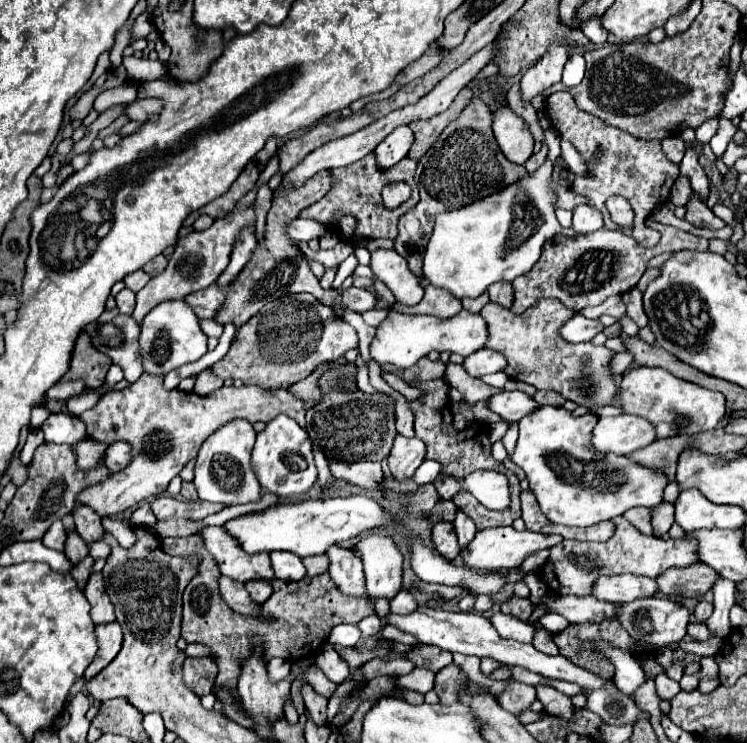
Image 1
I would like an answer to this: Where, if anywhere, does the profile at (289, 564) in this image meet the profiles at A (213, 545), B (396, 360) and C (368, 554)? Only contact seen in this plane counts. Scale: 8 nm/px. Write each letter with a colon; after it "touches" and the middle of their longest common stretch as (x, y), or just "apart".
A: touches (271, 565)
B: apart
C: apart

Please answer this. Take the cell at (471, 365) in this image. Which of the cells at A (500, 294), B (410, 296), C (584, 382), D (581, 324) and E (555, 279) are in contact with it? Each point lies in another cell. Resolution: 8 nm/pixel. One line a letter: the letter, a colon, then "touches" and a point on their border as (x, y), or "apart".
A: apart
B: apart
C: touches (499, 353)
D: apart
E: apart

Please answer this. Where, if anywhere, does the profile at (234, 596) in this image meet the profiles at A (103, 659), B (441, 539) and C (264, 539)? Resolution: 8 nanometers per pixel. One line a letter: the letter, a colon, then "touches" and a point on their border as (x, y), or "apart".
A: apart
B: apart
C: apart

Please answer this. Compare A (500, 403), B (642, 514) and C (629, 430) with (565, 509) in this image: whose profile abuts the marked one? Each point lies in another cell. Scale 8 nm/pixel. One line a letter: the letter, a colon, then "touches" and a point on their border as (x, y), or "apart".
A: touches (529, 413)
B: touches (637, 506)
C: touches (599, 452)

